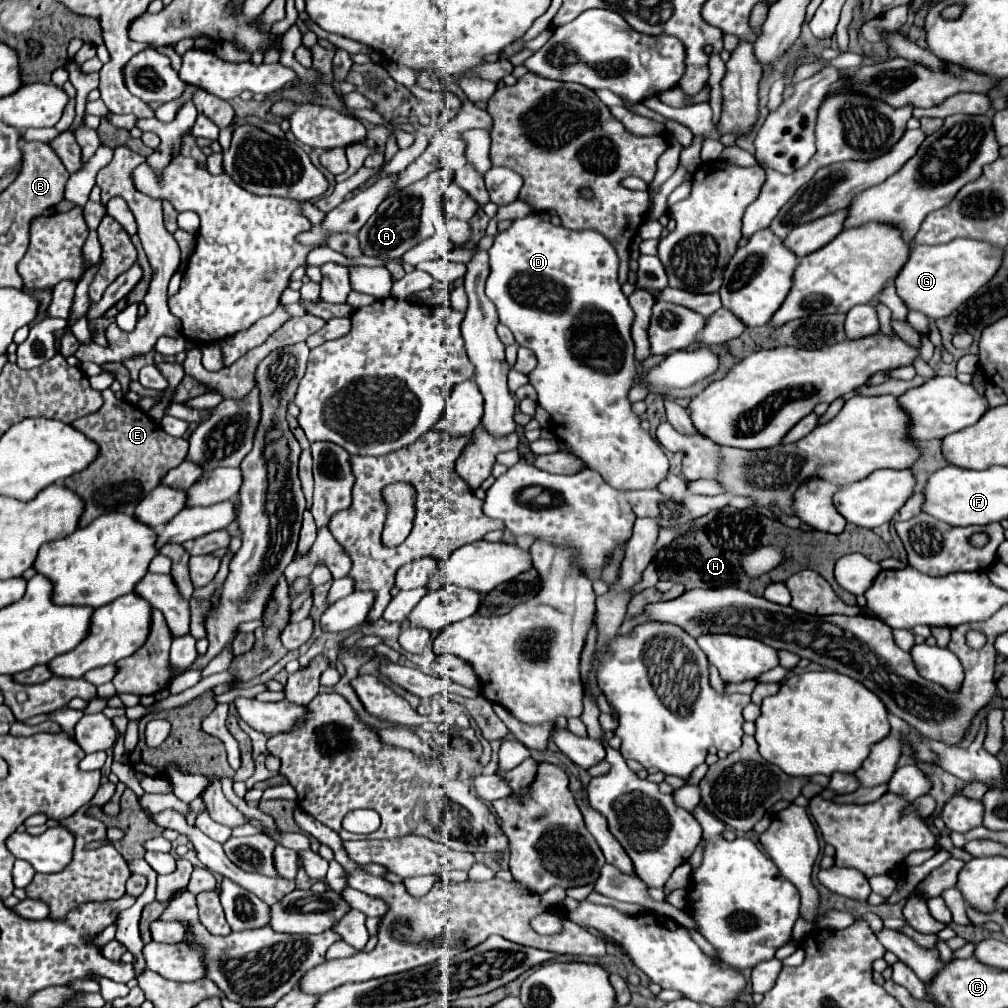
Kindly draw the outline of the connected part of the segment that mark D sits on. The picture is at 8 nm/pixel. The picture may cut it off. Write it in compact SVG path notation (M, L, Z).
M527 215L523 219L515 219L513 225L503 231L497 233L493 247L489 249L489 257L491 257L491 275L487 279L487 297L495 303L497 313L499 313L499 321L503 321L503 325L507 325L511 329L511 333L515 335L515 341L521 347L527 347L535 353L537 357L537 367L529 373L529 383L535 387L537 395L539 395L539 405L551 415L555 427L551 429L557 439L561 439L563 443L567 443L577 457L581 457L585 461L587 467L599 471L603 475L603 479L613 485L614 488L619 490L636 490L636 489L655 489L657 483L667 475L669 463L665 457L663 447L647 433L641 429L639 417L631 411L631 403L627 399L627 393L633 385L633 379L637 375L635 369L635 357L633 357L633 341L629 335L631 329L631 321L633 321L633 309L629 307L627 297L621 293L621 285L617 281L617 267L619 267L619 259L615 249L611 247L611 243L607 239L603 239L603 235L599 235L597 231L569 231L565 227L555 227L549 221L543 221L539 215Z

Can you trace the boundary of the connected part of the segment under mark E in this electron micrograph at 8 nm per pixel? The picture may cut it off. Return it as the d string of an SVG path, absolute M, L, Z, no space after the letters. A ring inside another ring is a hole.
M105 389L101 395L103 405L99 411L71 423L73 429L81 431L83 435L87 435L87 439L99 445L99 455L95 457L95 461L91 461L83 471L65 479L65 487L77 493L85 507L79 519L79 527L87 527L93 519L97 519L101 507L103 513L109 513L117 511L119 503L119 511L127 513L127 491L141 491L141 481L147 481L143 483L143 489L151 491L153 487L157 487L157 481L169 469L177 467L187 455L187 439L167 435L141 407L131 405L125 399L117 399L111 389ZM103 493L105 501L101 503Z

